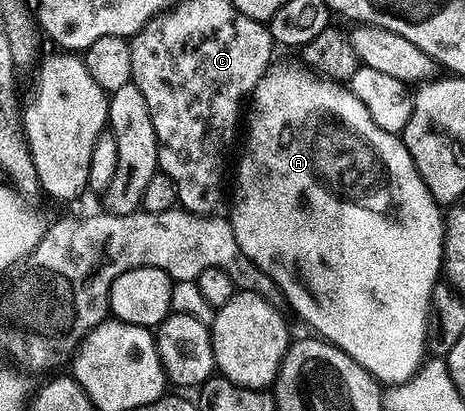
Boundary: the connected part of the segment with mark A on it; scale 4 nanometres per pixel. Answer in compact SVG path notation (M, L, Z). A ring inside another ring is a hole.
M270 69L259 80L259 84L252 92L251 106L253 102L253 111L248 111L247 122L249 118L249 135L245 138L245 146L249 150L245 150L241 154L241 159L237 162L237 187L233 190L233 211L227 214L231 228L235 232L235 240L239 240L239 248L247 257L252 260L255 265L267 276L271 276L271 280L279 291L282 299L289 301L289 306L310 326L314 335L320 336L324 341L330 342L331 345L337 346L343 352L347 352L347 356L351 356L351 360L355 360L370 374L371 377L377 379L378 382L386 387L399 386L411 380L411 376L415 376L415 372L420 370L427 358L427 339L429 336L429 301L431 300L431 292L435 288L435 284L442 277L443 263L445 260L445 219L444 213L437 214L439 203L433 199L431 192L427 188L427 184L423 184L423 176L419 176L419 172L415 168L415 164L411 160L411 152L407 152L405 143L401 141L398 135L391 132L383 132L383 128L379 128L379 124L375 124L375 120L371 120L371 112L367 112L367 108L363 108L359 98L355 96L348 88L348 85L342 84L337 80L322 78L308 72L306 69L301 70L276 70Z

